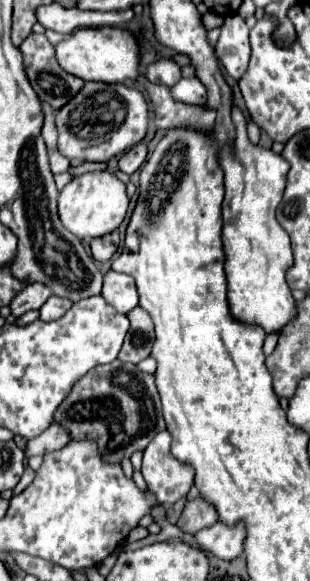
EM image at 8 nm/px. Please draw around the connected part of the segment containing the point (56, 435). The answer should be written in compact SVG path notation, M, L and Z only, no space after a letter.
M52 424L50 428L46 428L40 436L28 440L26 444L26 458L32 458L32 456L38 456L38 454L46 454L46 452L54 452L54 450L60 450L68 444L68 432L58 426L58 424Z

